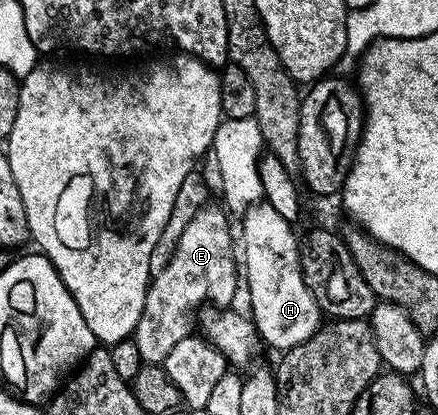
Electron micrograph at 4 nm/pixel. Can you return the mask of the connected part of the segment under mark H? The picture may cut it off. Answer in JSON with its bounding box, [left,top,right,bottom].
[238,200,322,351]

